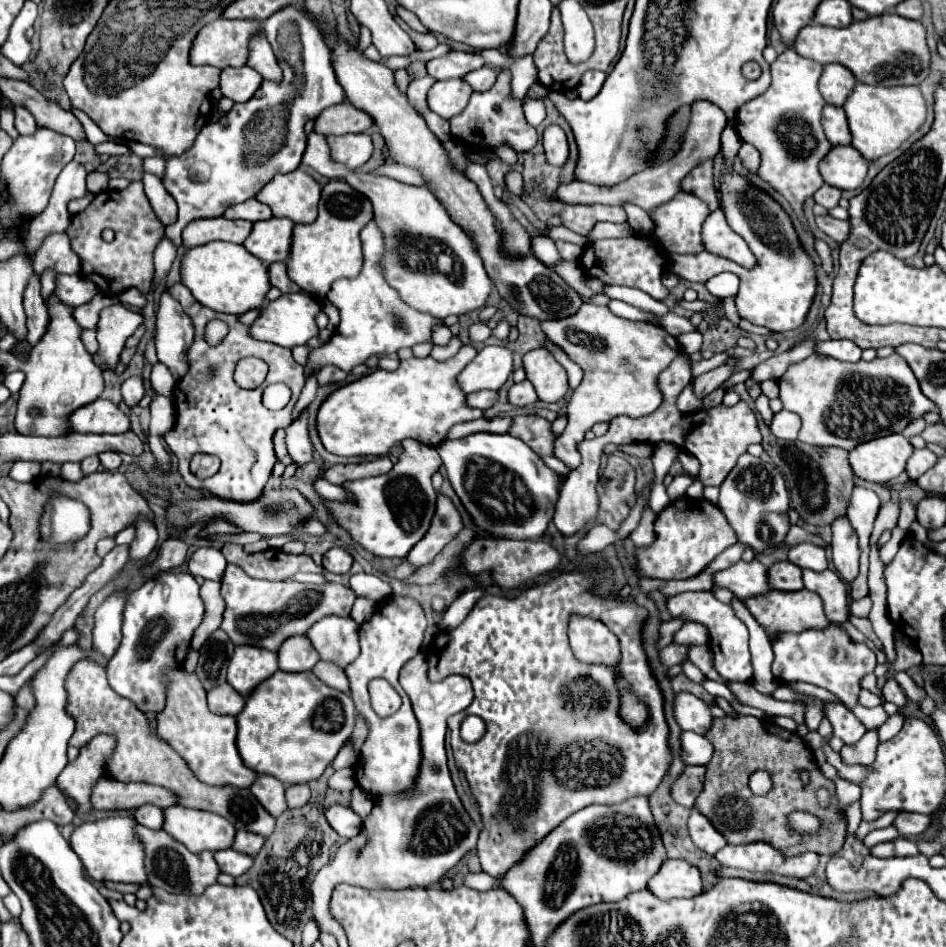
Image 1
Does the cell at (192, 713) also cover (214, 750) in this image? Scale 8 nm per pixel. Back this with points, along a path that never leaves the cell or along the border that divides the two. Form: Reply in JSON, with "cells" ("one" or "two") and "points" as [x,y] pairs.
{"cells":"one","points":[[201,735]]}

